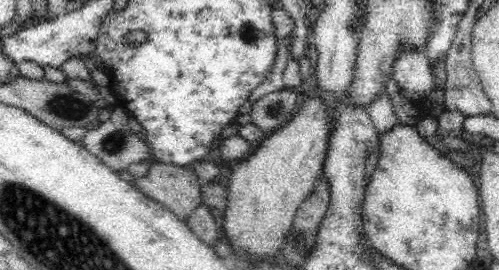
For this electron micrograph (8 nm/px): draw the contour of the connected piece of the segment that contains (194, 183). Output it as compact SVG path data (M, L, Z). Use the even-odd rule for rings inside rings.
M152 164L150 172L134 179L134 187L167 208L185 223L200 203L200 182L191 167Z

